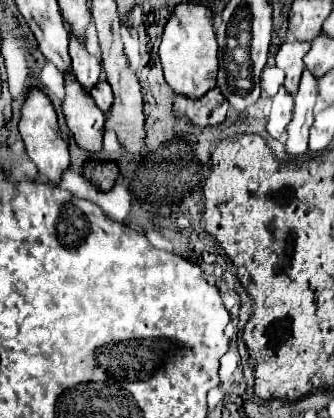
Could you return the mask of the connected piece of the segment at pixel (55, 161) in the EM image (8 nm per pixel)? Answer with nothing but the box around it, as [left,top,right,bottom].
[19,88,69,184]

